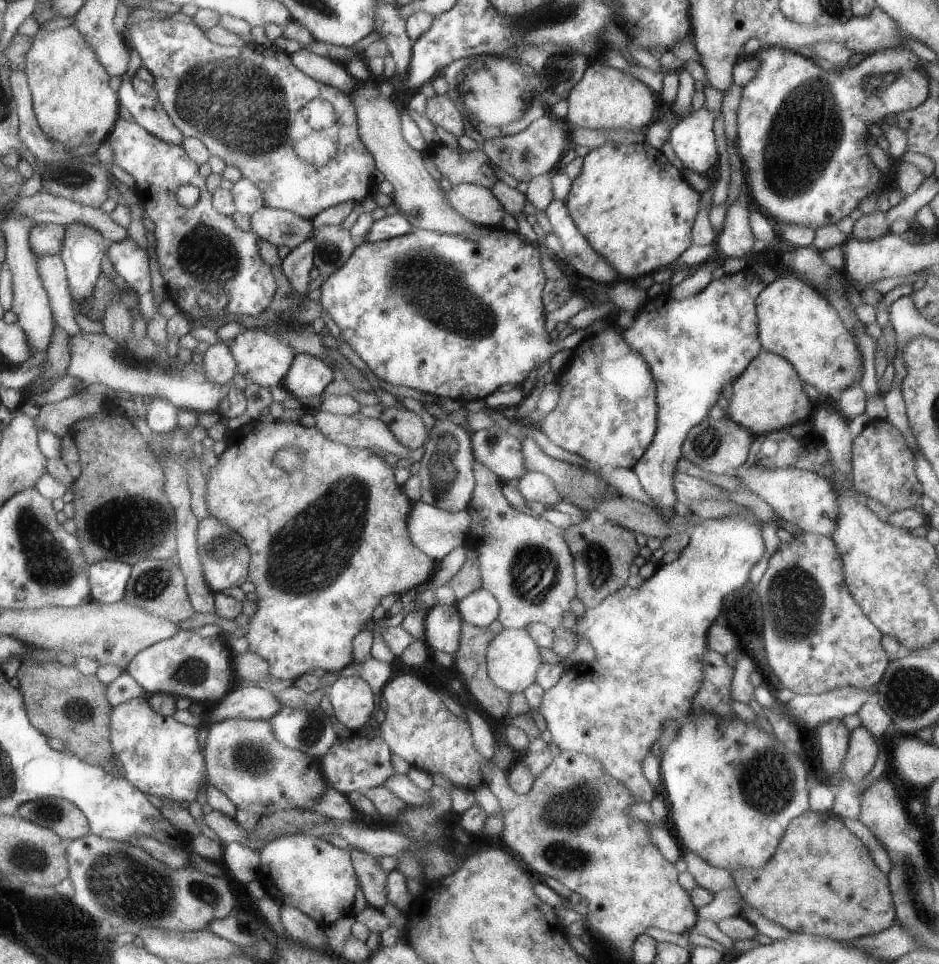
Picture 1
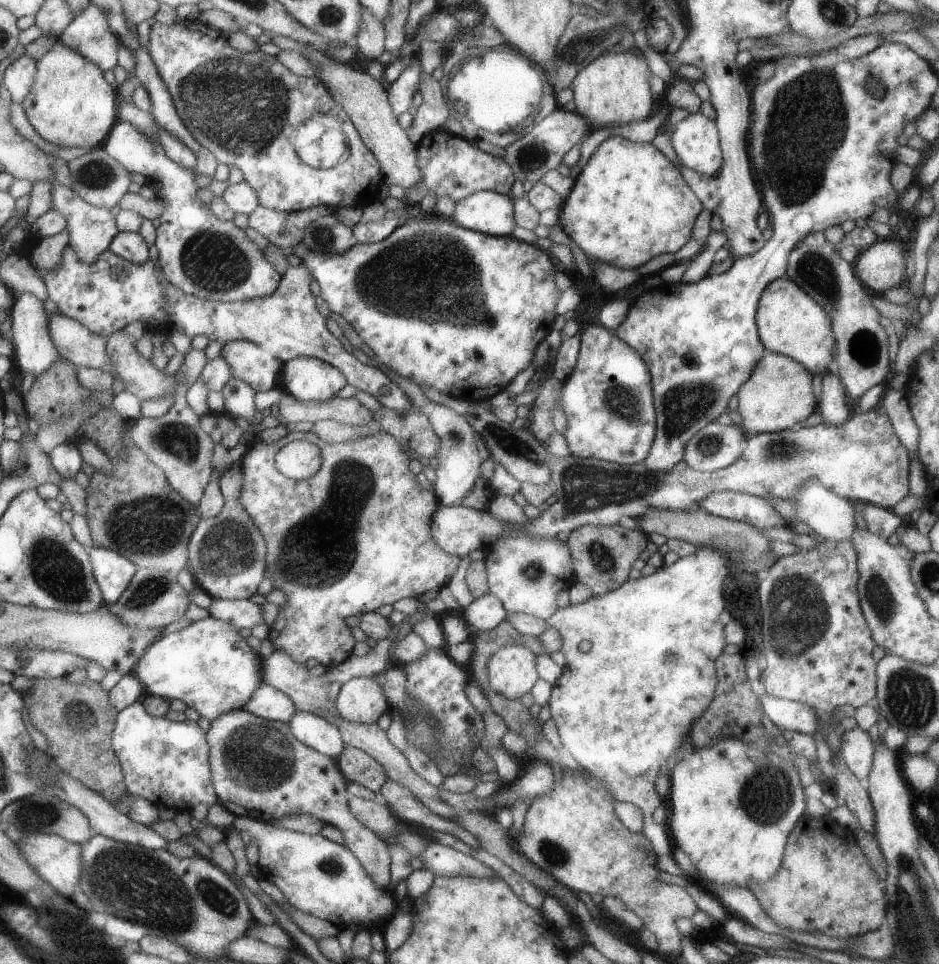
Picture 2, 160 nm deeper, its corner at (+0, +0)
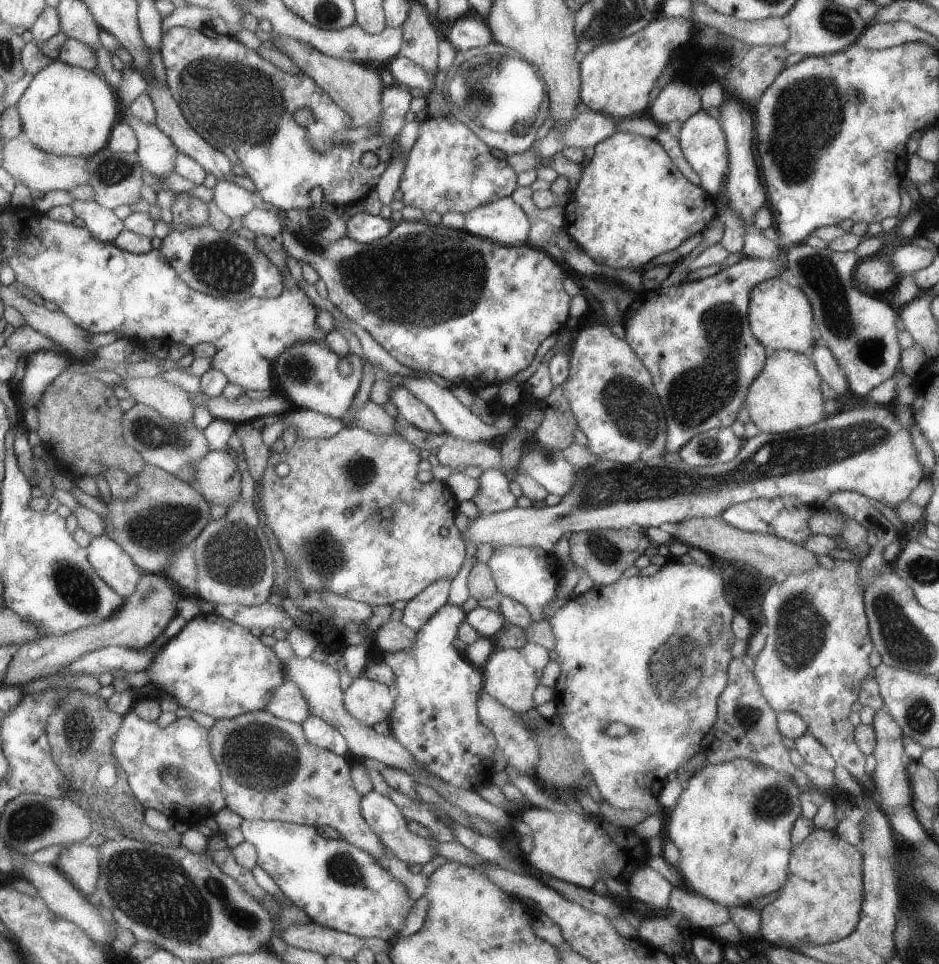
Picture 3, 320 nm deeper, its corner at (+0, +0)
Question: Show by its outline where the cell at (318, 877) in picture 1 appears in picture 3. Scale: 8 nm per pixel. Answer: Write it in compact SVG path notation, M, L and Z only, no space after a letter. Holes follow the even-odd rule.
M243 819L239 826L241 834L244 836L244 840L253 844L256 850L256 864L259 865L269 876L273 879L273 882L277 885L280 892L295 906L298 906L311 921L321 926L326 926L330 929L335 929L356 937L375 937L376 939L383 939L393 942L398 938L400 930L404 927L405 919L415 902L407 895L407 890L403 887L403 884L398 881L395 874L392 873L389 876L389 872L385 867L382 867L368 852L357 848L355 845L345 842L343 839L325 839L321 837L315 827L309 825L298 825L295 823L286 823L283 821L262 821L261 819Z

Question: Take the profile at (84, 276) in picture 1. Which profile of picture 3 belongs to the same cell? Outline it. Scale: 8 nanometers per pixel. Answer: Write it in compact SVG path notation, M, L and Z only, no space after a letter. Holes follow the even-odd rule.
M74 199L70 208L75 218L80 218L85 226L85 230L99 240L99 242L112 243L124 230L123 222L107 209L94 201L81 201Z

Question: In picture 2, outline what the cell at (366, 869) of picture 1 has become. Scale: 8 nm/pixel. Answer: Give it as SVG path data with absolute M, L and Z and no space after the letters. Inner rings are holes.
M231 710L211 720L211 727L205 734L208 747L209 772L213 791L220 803L234 817L267 822L287 814L307 814L319 818L325 825L332 825L341 831L347 848L375 886L390 889L390 857L388 846L361 822L349 814L347 808L347 783L335 759L316 752L291 736L287 723L263 720L244 710Z

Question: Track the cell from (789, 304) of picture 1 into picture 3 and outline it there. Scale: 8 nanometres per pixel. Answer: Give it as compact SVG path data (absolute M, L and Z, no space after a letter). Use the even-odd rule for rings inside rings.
M780 276L763 280L751 289L747 309L749 328L766 351L788 350L809 354L819 337L813 324L812 310L801 289L787 284Z

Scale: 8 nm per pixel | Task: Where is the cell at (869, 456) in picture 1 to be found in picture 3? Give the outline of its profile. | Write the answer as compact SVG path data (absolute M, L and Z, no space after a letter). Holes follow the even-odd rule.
M887 406L853 408L820 421L786 433L759 433L753 438L743 439L739 452L727 462L705 467L692 467L683 460L667 462L663 455L628 465L597 460L592 466L579 470L571 490L555 506L541 509L511 508L491 513L480 513L469 520L464 531L459 531L461 540L471 542L475 548L480 544L497 547L541 548L553 555L556 542L563 534L590 531L591 529L627 529L634 526L646 530L656 528L663 522L669 524L693 518L717 517L731 505L753 499L776 499L790 496L808 505L823 502L835 491L855 491L884 504L895 507L911 494L923 478L911 435Z

